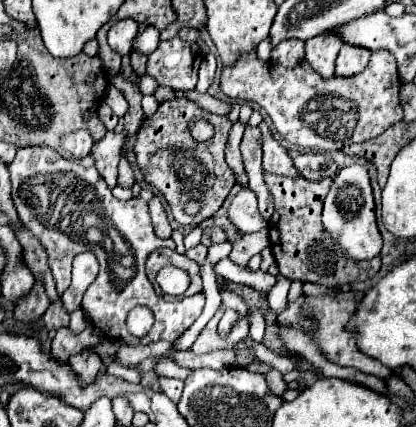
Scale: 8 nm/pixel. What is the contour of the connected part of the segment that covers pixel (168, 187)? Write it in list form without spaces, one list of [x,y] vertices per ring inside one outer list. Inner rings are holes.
[[[172,98],[168,102],[162,102],[156,114],[144,120],[142,128],[138,130],[138,138],[134,144],[138,166],[144,172],[144,180],[156,186],[166,196],[172,208],[172,216],[178,224],[200,224],[202,220],[216,214],[218,208],[224,204],[226,196],[230,194],[232,186],[236,184],[236,176],[224,160],[224,144],[228,132],[230,120],[226,116],[206,112],[186,98]],[[200,118],[214,124],[214,136],[206,142],[196,142],[190,132],[190,122]],[[192,200],[202,202],[202,208],[196,216],[188,216],[184,212],[184,206]]]

